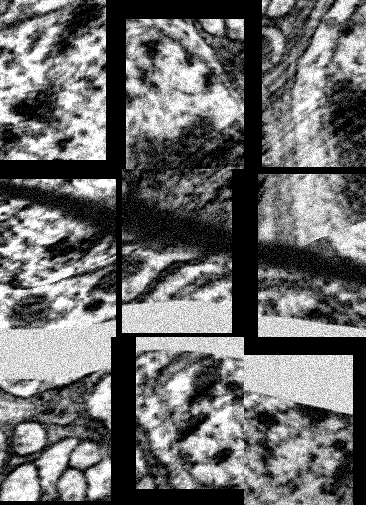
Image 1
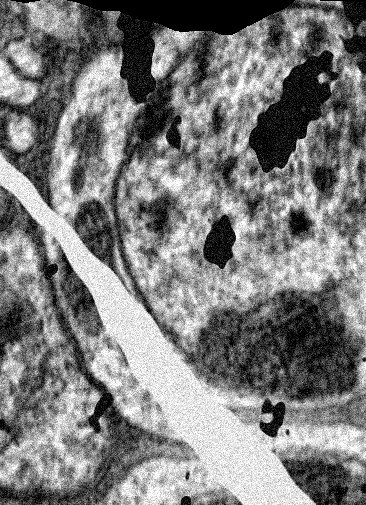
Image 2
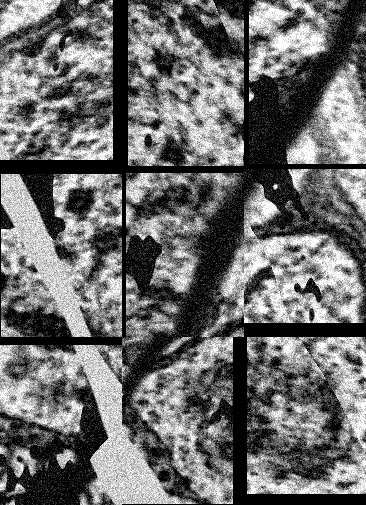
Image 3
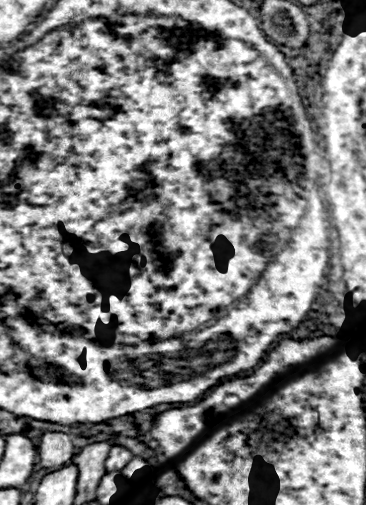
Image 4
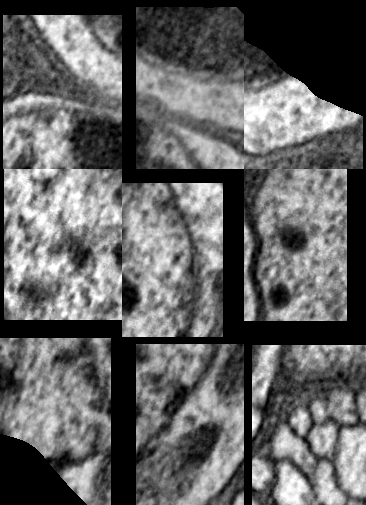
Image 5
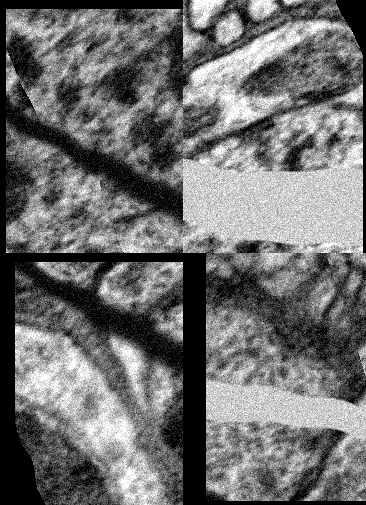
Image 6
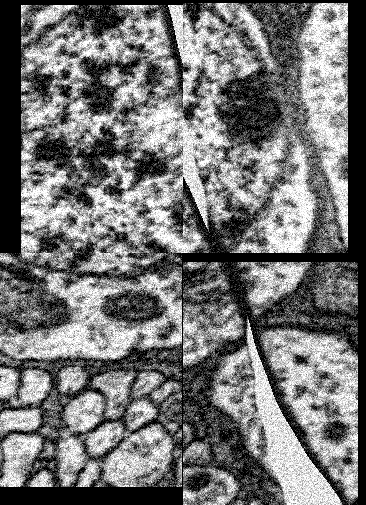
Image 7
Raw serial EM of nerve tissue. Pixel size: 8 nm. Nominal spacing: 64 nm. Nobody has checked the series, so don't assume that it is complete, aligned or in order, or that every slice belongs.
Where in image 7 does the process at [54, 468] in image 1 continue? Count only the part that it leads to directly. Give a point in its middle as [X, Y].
[116, 386]

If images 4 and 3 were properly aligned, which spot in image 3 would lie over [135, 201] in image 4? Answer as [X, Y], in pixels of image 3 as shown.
[185, 206]

